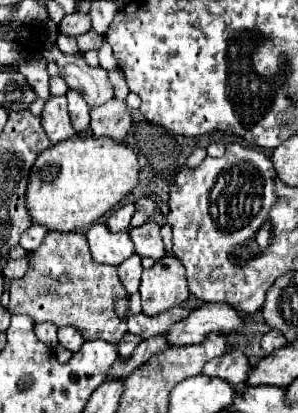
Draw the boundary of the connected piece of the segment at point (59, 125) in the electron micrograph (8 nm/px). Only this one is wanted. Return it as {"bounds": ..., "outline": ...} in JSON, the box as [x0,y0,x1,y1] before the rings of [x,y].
{"bounds":[41,96,77,144],"outline":[[[49,96],[47,104],[45,104],[45,110],[41,114],[41,120],[43,120],[41,124],[43,124],[47,136],[53,144],[69,140],[77,134],[75,128],[71,126],[65,96]]]}

